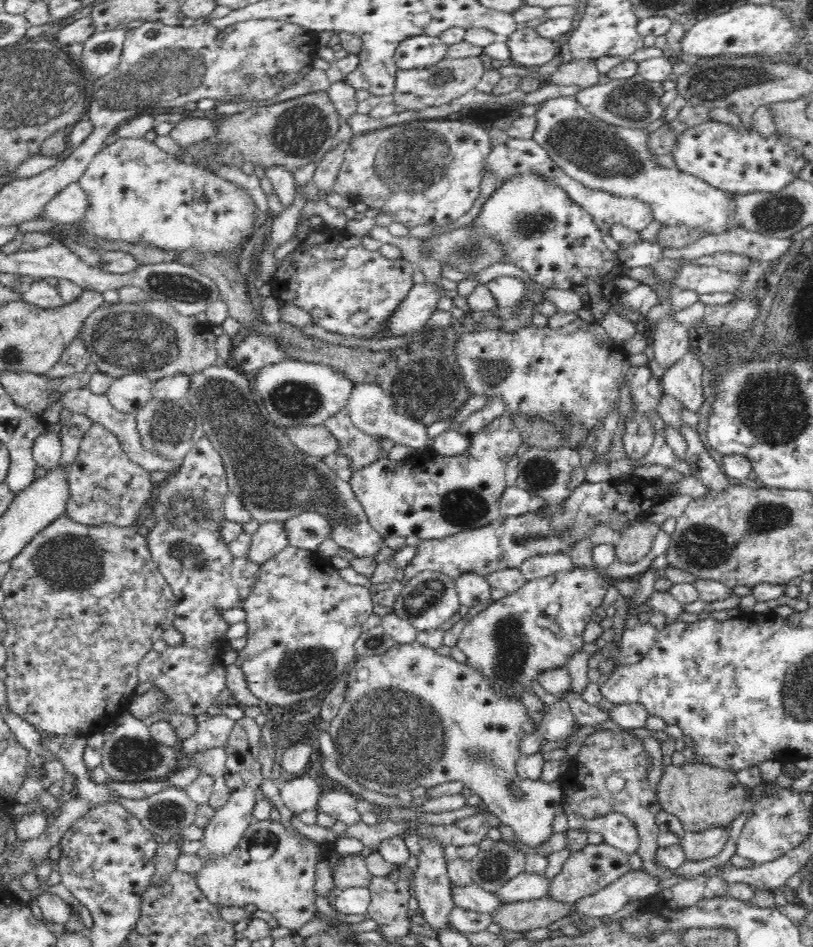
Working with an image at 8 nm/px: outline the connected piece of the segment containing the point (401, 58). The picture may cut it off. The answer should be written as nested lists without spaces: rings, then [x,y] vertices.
[[[411,36],[398,45],[393,59],[398,69],[428,69],[446,58],[448,47],[437,36]]]

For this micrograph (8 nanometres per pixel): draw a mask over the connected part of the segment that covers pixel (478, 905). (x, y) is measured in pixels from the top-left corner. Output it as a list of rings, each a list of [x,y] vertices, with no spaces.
[[[474,883],[468,886],[452,886],[450,889],[454,904],[465,909],[492,914],[505,904],[496,893],[488,892]]]

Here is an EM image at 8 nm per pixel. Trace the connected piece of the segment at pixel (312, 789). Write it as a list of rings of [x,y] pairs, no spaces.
[[[309,774],[282,783],[279,785],[279,790],[284,806],[295,816],[304,811],[316,809],[322,794],[320,786]]]

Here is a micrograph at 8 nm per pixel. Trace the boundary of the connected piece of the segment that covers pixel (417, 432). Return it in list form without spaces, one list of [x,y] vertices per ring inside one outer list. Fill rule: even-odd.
[[[376,383],[354,384],[352,394],[348,399],[347,408],[351,421],[356,428],[372,436],[390,438],[395,444],[403,444],[414,448],[416,453],[427,451],[428,440],[427,424],[399,415],[394,408],[394,401],[384,392],[384,389]]]

